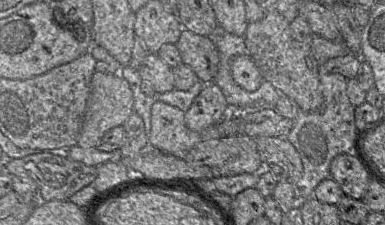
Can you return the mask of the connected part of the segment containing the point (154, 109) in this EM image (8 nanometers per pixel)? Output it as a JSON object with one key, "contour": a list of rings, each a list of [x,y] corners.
{"contour":[[[123,66],[120,69],[119,74],[128,82],[133,93],[134,112],[143,120],[145,133],[148,136],[149,146],[168,155],[184,159],[185,155],[203,140],[202,134],[194,132],[187,127],[185,122],[186,112],[183,112],[172,105],[158,101],[156,92],[153,96],[146,96],[140,88],[142,81],[141,77],[137,70],[133,69],[131,66]]]}

